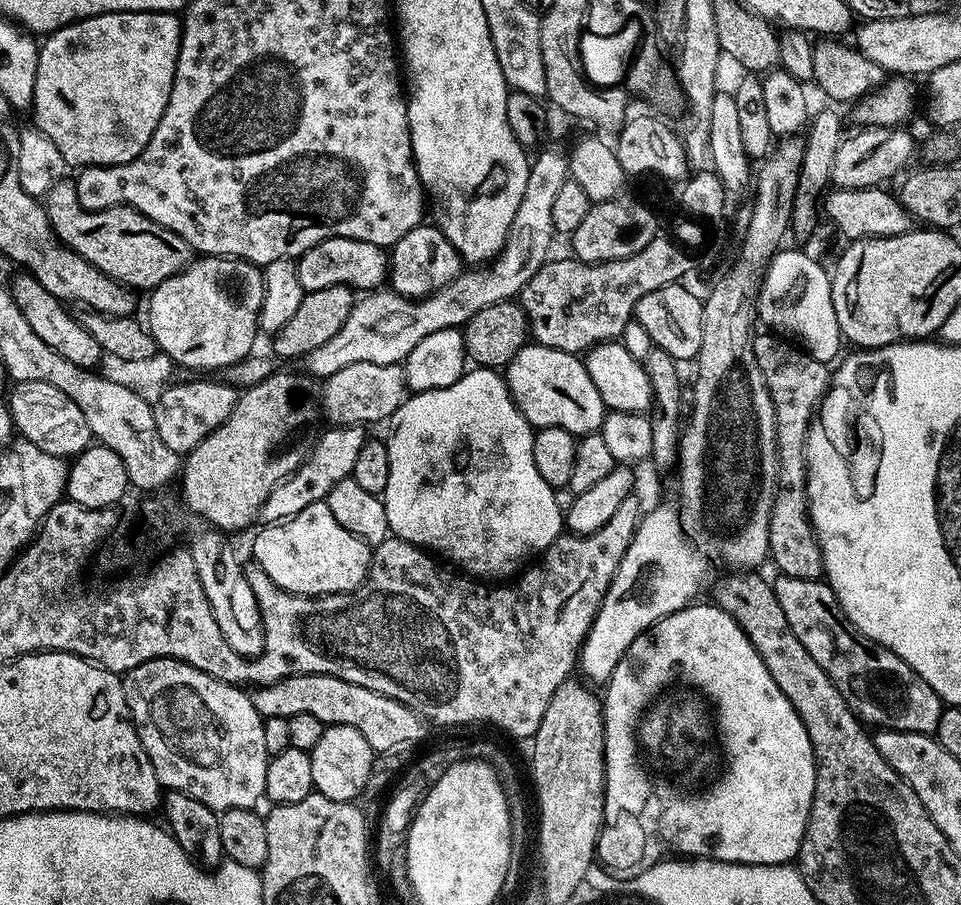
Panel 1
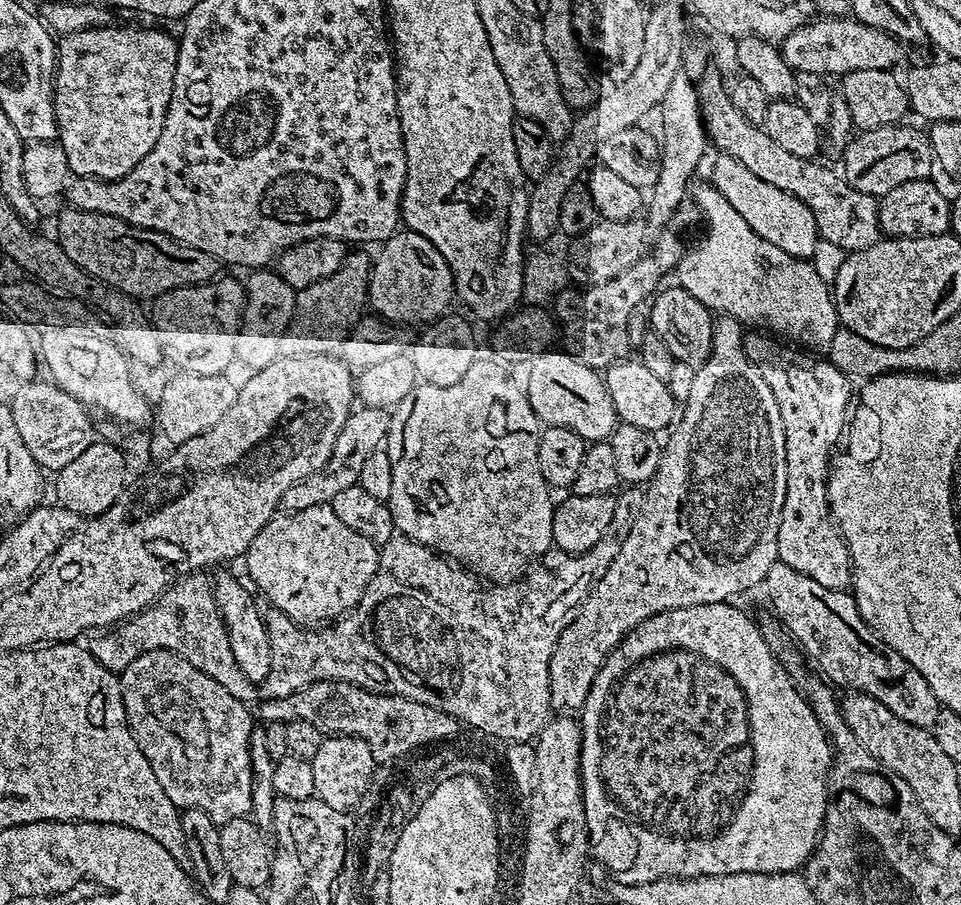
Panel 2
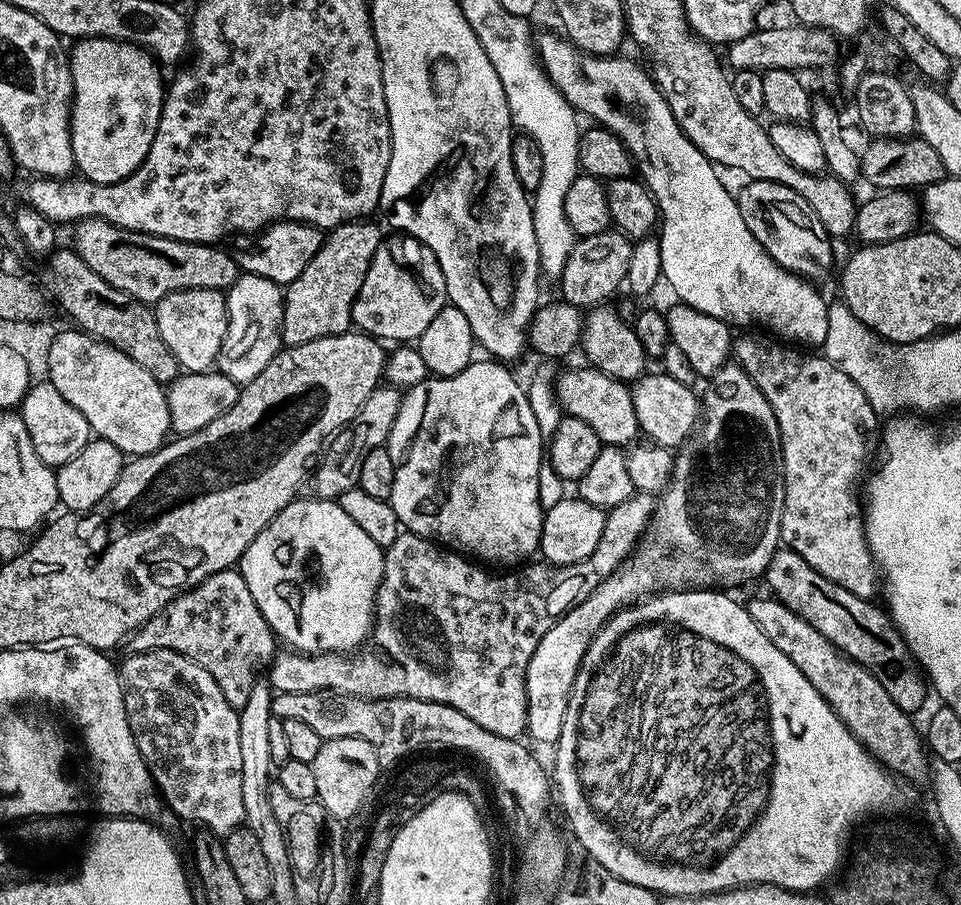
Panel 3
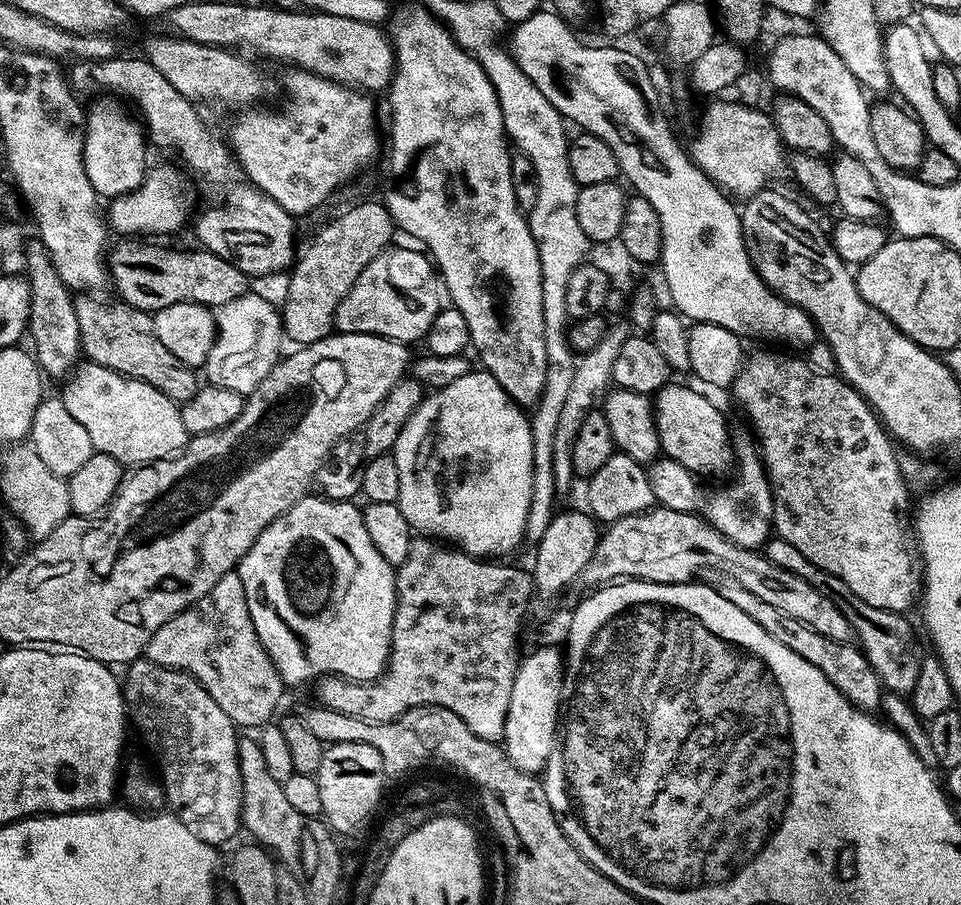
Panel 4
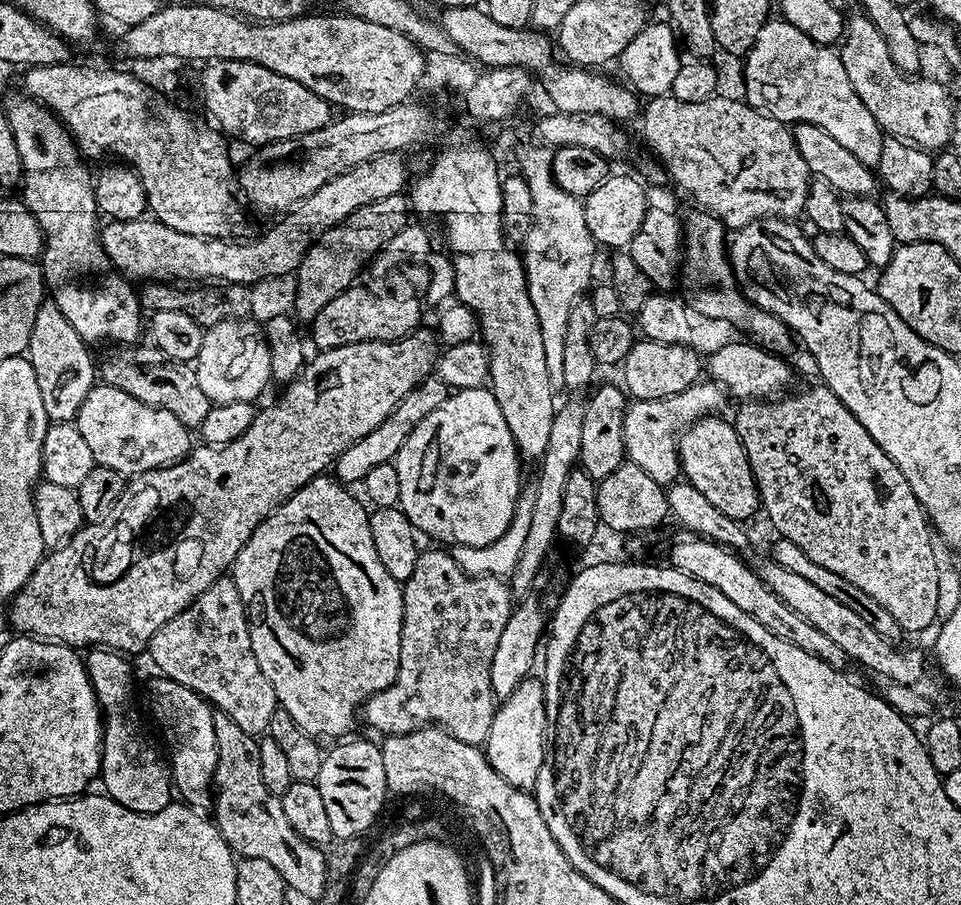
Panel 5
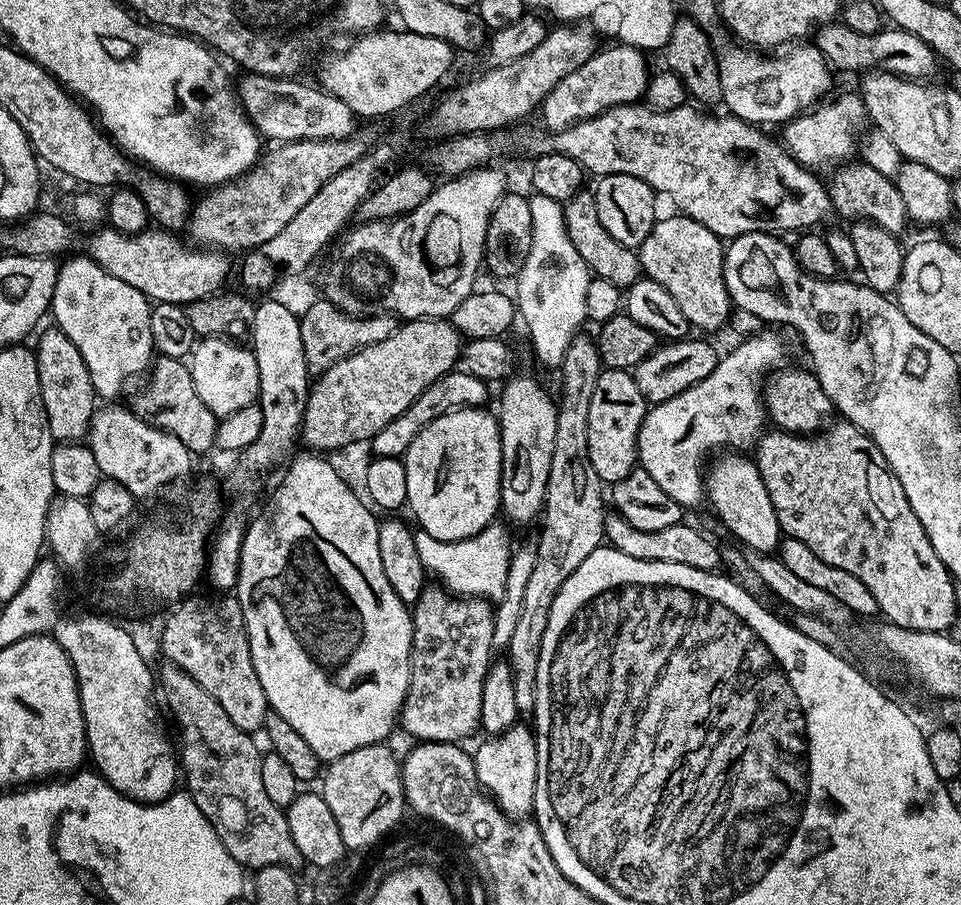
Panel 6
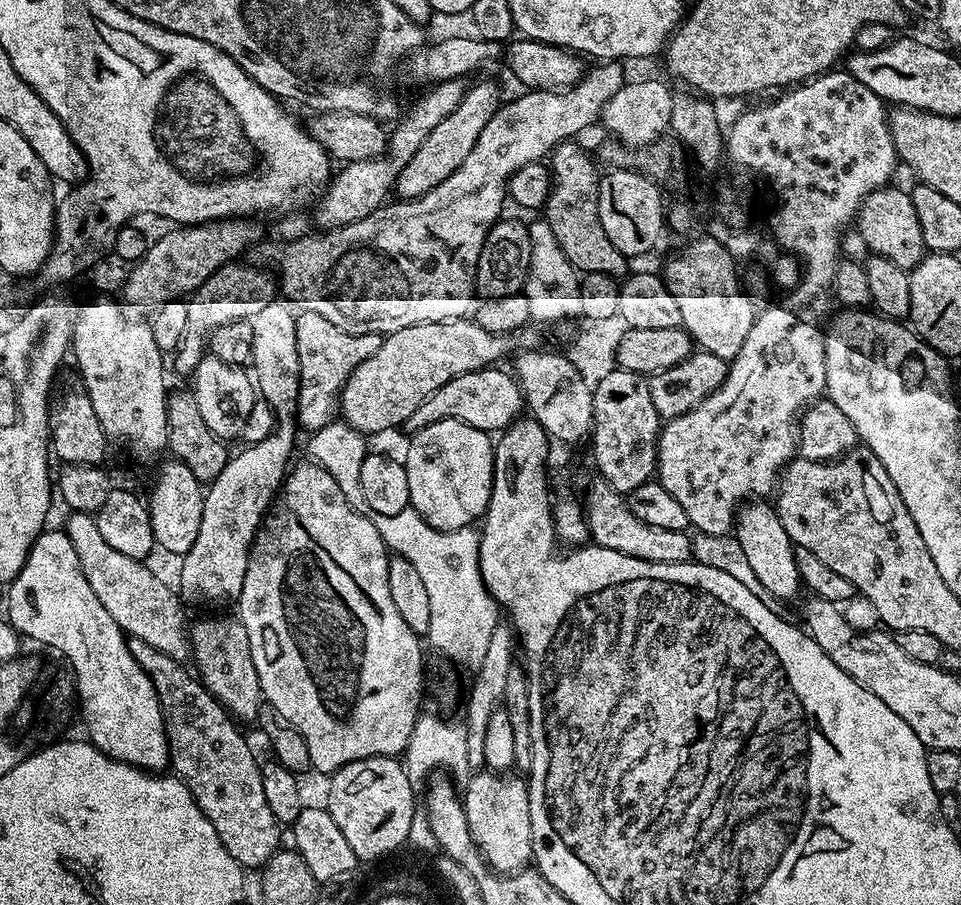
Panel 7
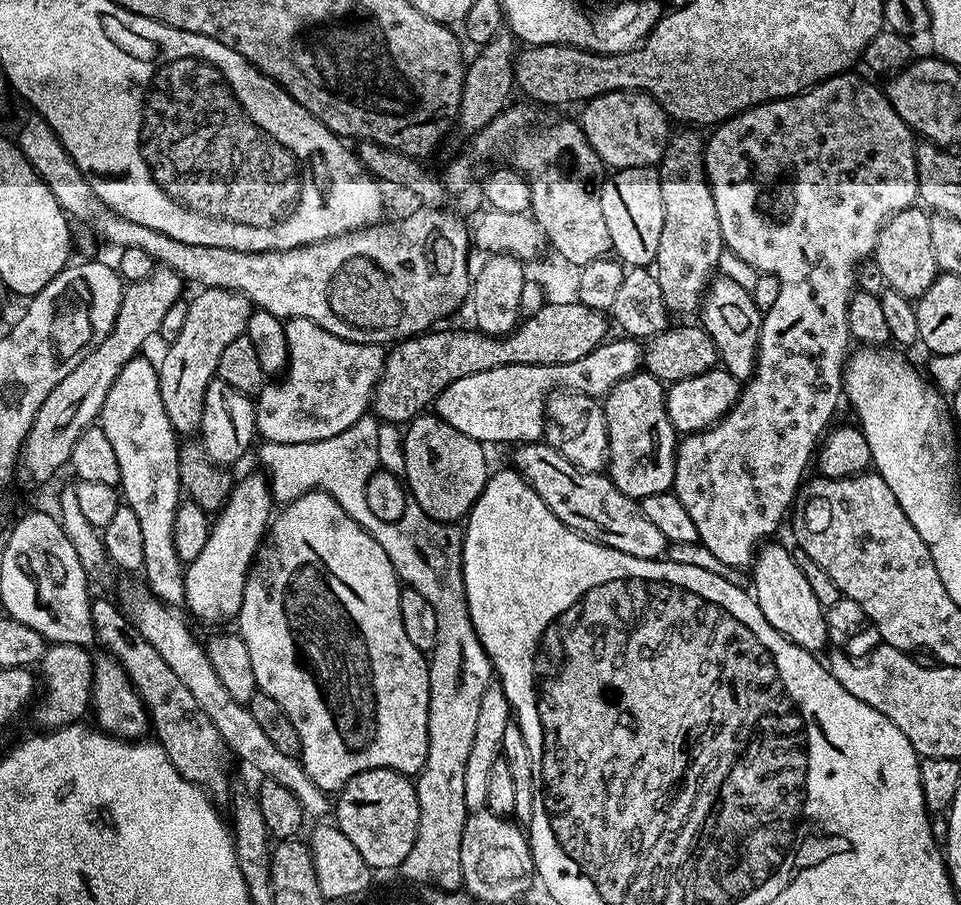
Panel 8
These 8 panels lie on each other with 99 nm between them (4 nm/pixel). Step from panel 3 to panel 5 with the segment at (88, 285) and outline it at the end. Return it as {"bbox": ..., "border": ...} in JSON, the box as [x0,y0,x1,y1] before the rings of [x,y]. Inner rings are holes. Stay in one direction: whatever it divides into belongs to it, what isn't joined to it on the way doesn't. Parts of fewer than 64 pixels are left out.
{"bbox":[98,342,210,430],"border":[[[148,342],[145,348],[136,347],[140,346],[109,347],[112,349],[98,360],[99,379],[155,408],[170,410],[189,430],[199,429],[210,401],[202,394],[202,386],[198,386],[195,367],[182,360],[171,360],[155,343]]]}

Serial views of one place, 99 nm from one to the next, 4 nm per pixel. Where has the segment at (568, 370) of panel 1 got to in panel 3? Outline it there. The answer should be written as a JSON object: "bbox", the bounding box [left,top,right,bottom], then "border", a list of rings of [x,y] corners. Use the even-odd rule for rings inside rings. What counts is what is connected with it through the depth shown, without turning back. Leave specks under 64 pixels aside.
{"bbox":[556,366,640,445],"border":[[[591,366],[583,367],[576,368],[573,372],[561,371],[557,375],[556,398],[560,401],[561,409],[567,415],[582,418],[582,422],[594,426],[594,434],[598,434],[601,445],[631,445],[640,432],[638,414],[634,414],[631,387],[625,381],[610,378]]]}

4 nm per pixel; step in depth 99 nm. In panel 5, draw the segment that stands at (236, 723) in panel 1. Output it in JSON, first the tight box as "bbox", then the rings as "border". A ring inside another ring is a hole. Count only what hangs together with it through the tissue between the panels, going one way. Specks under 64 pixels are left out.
{"bbox":[148,675,218,810],"border":[[[157,675],[156,680],[148,684],[148,708],[168,743],[168,752],[172,755],[170,759],[170,771],[172,783],[179,799],[187,804],[189,808],[204,810],[214,800],[214,777],[216,774],[216,763],[218,762],[218,738],[214,734],[214,722],[212,721],[214,709],[208,701],[203,700],[194,690],[174,682],[168,676]]]}

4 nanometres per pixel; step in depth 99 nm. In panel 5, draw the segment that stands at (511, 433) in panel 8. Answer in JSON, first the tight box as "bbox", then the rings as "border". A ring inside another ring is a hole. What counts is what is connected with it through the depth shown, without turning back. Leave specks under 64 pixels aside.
{"bbox":[334,374,449,486],"border":[[[435,374],[425,378],[417,388],[410,390],[410,394],[406,394],[406,398],[402,398],[402,402],[398,402],[398,406],[394,406],[394,410],[390,414],[386,414],[382,426],[370,430],[370,434],[366,434],[366,438],[358,438],[358,442],[354,442],[343,454],[336,457],[334,461],[335,479],[345,486],[359,485],[370,470],[374,469],[374,466],[393,463],[402,442],[406,442],[406,438],[410,438],[410,430],[414,430],[414,426],[418,426],[418,422],[422,422],[422,418],[426,418],[426,414],[430,414],[430,410],[438,410],[438,406],[442,406],[442,402],[446,402],[449,394],[448,385],[441,382]]]}

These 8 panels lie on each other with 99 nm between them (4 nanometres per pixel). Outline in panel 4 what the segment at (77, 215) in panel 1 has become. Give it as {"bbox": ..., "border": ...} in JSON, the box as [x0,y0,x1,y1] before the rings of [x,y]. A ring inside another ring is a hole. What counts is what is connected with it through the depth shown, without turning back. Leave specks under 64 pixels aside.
{"bbox":[106,242,250,314],"border":[[[124,242],[111,249],[106,260],[110,280],[116,283],[119,299],[138,310],[155,314],[166,306],[191,300],[194,304],[206,304],[215,310],[239,296],[249,295],[250,277],[242,274],[238,266],[218,258],[218,254],[195,250],[179,252],[176,248],[159,248],[156,242]]]}

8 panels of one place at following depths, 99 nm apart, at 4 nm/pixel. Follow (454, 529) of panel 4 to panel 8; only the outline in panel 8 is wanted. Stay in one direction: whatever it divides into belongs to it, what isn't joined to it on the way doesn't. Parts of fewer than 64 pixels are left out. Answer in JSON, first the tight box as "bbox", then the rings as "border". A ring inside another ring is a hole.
{"bbox":[402,414,490,521],"border":[[[421,414],[411,421],[403,433],[403,445],[405,470],[402,476],[406,481],[406,488],[411,499],[434,520],[463,521],[468,511],[474,506],[474,502],[482,494],[490,475],[488,460],[484,457],[485,445],[479,444],[474,438],[466,438],[466,434],[454,430],[454,426],[450,426],[435,414]]]}

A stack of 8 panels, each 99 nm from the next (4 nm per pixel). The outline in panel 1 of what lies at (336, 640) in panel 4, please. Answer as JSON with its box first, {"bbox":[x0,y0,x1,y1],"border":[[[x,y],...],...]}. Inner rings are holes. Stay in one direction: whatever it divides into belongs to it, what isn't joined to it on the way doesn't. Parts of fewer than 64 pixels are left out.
{"bbox":[252,502,373,596],"border":[[[327,502],[306,506],[302,514],[293,520],[269,523],[256,536],[252,544],[252,557],[270,578],[282,590],[293,592],[298,596],[333,596],[339,592],[355,592],[368,578],[368,565],[372,563],[373,549],[359,540],[350,530],[338,526],[334,514],[330,514]]]}

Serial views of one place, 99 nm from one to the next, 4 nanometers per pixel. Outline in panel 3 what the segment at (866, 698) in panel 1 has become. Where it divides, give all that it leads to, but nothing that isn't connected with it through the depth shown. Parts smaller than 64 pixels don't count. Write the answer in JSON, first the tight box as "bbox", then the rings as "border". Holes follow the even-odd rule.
{"bbox":[763,546,930,714],"border":[[[783,546],[777,548],[770,558],[763,579],[768,580],[768,588],[772,591],[769,593],[775,599],[794,610],[796,616],[810,622],[810,626],[814,626],[814,630],[818,630],[818,634],[822,634],[822,638],[826,638],[842,654],[870,670],[903,712],[916,714],[923,706],[928,692],[930,696],[926,677],[893,624],[892,617],[879,603],[876,605],[872,600],[858,598],[858,594],[850,594],[846,586],[838,586],[838,582],[822,578],[822,574],[818,574],[818,570],[802,558],[802,554]]]}

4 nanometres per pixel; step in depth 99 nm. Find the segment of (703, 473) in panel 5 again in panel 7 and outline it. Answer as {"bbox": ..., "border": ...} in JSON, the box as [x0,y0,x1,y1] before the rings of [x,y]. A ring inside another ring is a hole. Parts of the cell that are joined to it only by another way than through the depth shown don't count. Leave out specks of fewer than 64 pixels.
{"bbox":[734,502,802,602],"border":[[[752,502],[741,507],[736,514],[734,535],[738,546],[746,554],[758,582],[770,590],[770,594],[781,602],[787,602],[802,592],[798,566],[794,562],[794,545],[778,518],[775,507],[768,502]]]}

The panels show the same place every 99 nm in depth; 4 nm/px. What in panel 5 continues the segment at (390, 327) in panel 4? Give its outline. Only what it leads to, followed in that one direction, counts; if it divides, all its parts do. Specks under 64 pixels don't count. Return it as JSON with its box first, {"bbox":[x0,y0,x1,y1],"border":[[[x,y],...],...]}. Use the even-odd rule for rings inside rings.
{"bbox":[310,284,421,349],"border":[[[400,284],[389,292],[371,292],[353,286],[338,294],[334,302],[326,302],[320,313],[310,322],[312,340],[317,349],[337,348],[367,340],[400,340],[421,327],[420,300],[416,292]]]}

